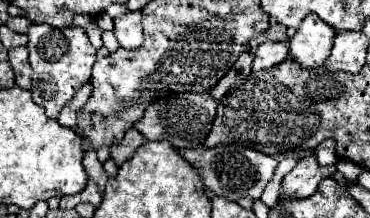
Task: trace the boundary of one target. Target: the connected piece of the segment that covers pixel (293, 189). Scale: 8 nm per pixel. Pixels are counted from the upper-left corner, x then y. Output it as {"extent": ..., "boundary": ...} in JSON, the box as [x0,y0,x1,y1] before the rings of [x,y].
{"extent":[280,155,336,197],"boundary":[[[308,155],[298,161],[298,165],[282,179],[280,195],[286,197],[310,197],[316,193],[318,183],[324,177],[332,177],[336,173],[336,165],[332,167],[320,167],[314,155]]]}

